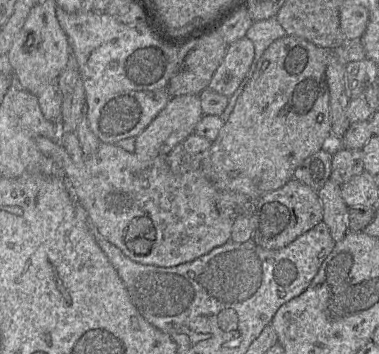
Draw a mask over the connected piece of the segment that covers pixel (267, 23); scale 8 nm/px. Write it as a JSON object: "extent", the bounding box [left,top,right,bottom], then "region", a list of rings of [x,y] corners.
{"extent":[219,17,287,122],"region":[[[276,17],[253,22],[251,27],[247,30],[245,37],[253,42],[254,45],[254,59],[250,66],[249,71],[240,83],[237,90],[228,99],[228,105],[224,112],[219,116],[226,122],[232,113],[238,97],[243,92],[245,86],[252,78],[258,62],[263,55],[264,51],[277,39],[286,36],[287,33],[280,25]]]}

